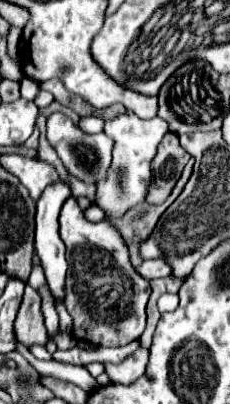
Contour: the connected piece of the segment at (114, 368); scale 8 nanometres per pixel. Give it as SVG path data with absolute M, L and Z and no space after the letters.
M136 349L118 365L106 363L106 373L112 383L130 385L146 371L146 365L148 365L148 349Z

